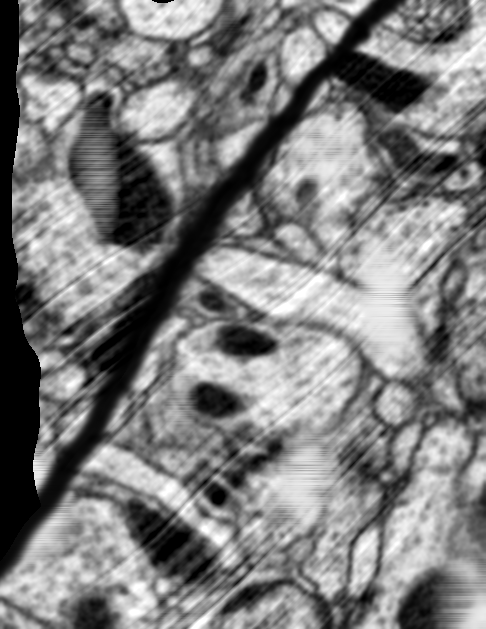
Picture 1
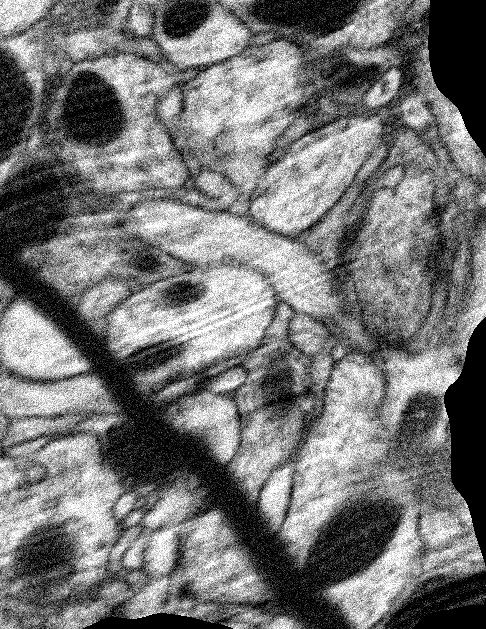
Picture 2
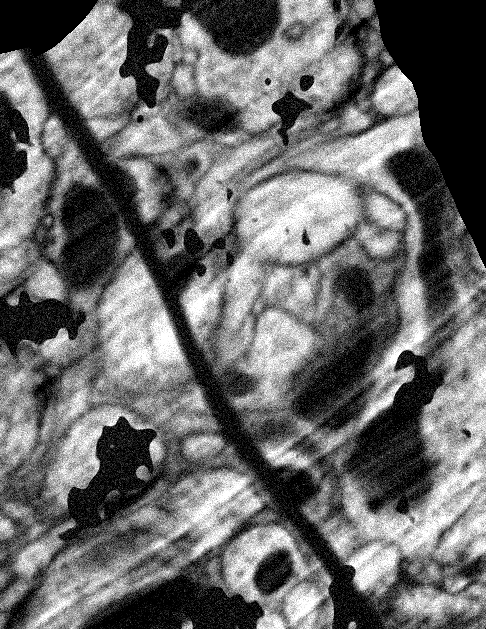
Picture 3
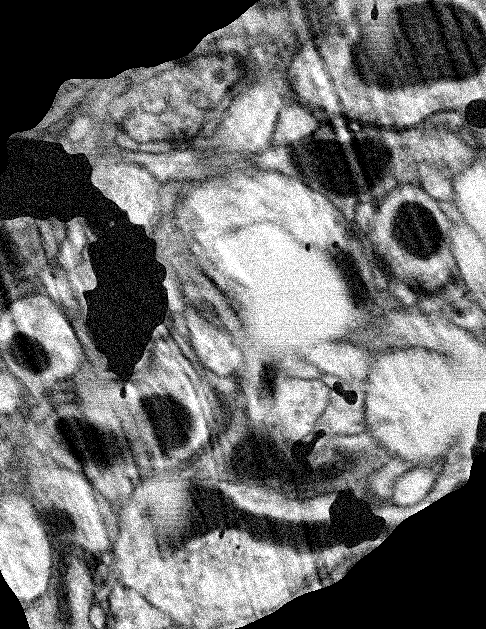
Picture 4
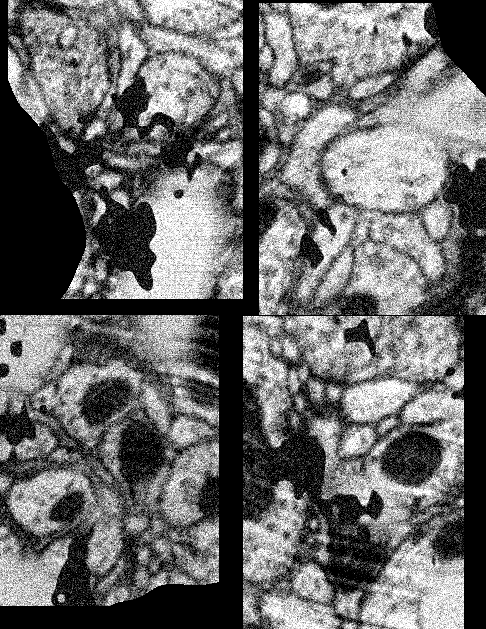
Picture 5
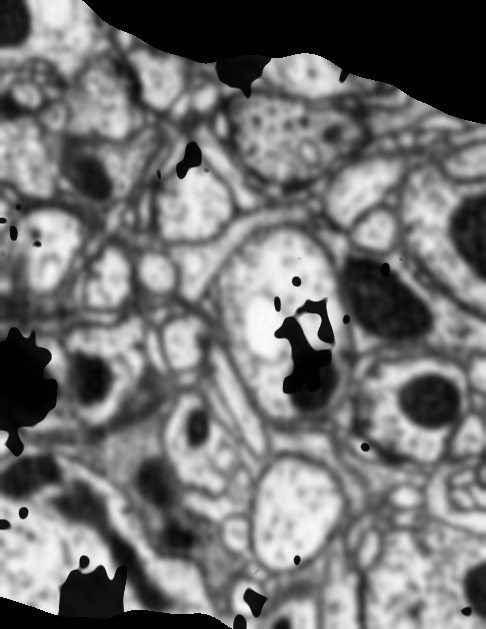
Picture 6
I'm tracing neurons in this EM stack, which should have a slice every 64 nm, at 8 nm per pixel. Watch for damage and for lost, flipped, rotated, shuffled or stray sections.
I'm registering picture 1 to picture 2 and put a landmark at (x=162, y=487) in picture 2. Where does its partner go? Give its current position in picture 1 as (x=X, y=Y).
(x=191, y=580)

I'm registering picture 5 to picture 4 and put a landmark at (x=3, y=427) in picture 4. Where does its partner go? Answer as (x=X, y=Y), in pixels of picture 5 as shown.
(x=134, y=532)

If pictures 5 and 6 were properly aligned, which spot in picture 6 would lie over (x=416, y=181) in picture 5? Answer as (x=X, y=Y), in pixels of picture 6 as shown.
(x=268, y=537)

